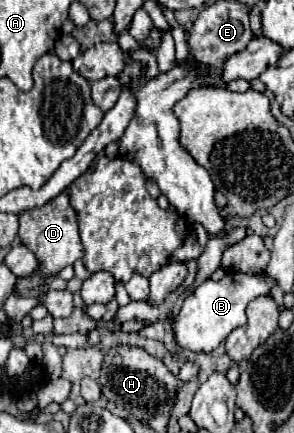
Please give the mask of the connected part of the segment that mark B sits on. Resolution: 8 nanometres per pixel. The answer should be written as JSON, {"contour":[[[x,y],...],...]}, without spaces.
{"contour":[[[228,271],[228,275],[220,281],[202,281],[194,293],[184,301],[180,315],[174,319],[174,335],[180,347],[190,351],[212,351],[216,349],[232,329],[246,323],[246,305],[260,295],[270,295],[270,289],[276,285],[276,279],[258,273],[234,273]]]}

